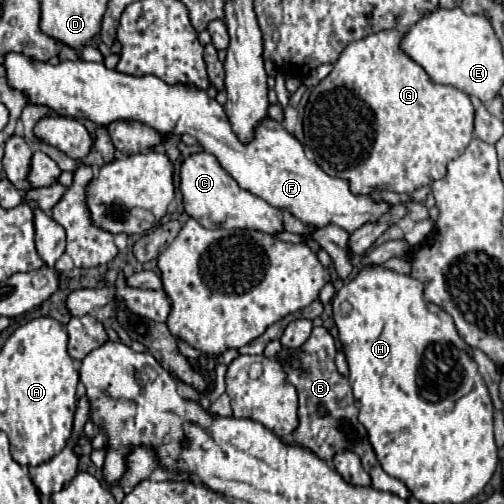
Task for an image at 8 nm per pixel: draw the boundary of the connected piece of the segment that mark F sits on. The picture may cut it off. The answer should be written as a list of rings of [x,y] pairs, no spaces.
[[[19,53],[5,55],[5,71],[11,87],[23,91],[29,103],[47,105],[63,117],[89,119],[105,127],[115,121],[139,121],[163,135],[189,133],[207,153],[215,155],[219,165],[239,183],[239,187],[265,199],[277,209],[291,211],[309,227],[325,227],[331,223],[353,233],[365,223],[377,223],[391,209],[389,203],[377,201],[371,195],[353,195],[349,181],[329,177],[305,155],[297,137],[271,117],[259,121],[249,143],[241,143],[231,129],[223,105],[195,85],[167,85],[155,75],[127,75],[107,69],[103,63],[89,63],[83,59],[59,65],[31,63]]]

